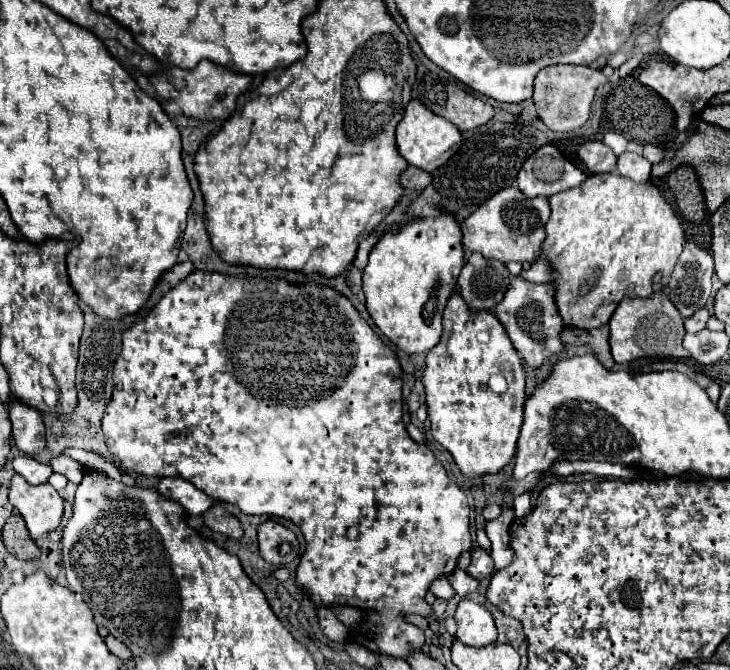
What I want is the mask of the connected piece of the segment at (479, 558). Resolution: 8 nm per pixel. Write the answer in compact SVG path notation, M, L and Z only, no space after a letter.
M482 547L472 549L472 563L468 569L468 575L472 575L474 579L482 581L484 577L488 577L494 571L494 561L490 557L488 551L484 551Z

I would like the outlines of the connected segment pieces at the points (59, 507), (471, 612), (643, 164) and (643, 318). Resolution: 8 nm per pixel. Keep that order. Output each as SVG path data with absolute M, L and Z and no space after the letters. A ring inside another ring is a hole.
M14 473L8 499L24 517L32 539L38 539L60 525L64 501L50 483L30 485L22 475Z
M464 597L460 599L454 617L458 621L456 639L460 639L462 643L472 647L484 647L496 641L496 625L484 605Z
M626 151L618 157L620 175L630 177L632 181L638 181L638 183L650 179L650 167L652 167L652 163L648 159L644 159L642 155L638 155L638 153Z
M656 291L648 299L624 297L608 325L610 325L612 357L616 363L628 363L638 357L656 357L656 359L690 357L690 353L682 347L682 339L686 333L684 319L664 291Z

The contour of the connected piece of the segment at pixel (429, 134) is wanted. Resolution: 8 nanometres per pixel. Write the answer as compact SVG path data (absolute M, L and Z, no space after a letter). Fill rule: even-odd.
M412 99L406 107L404 119L398 123L396 129L396 141L398 141L398 151L400 155L410 163L416 165L428 173L432 173L434 169L438 169L440 165L444 165L444 161L448 161L462 145L462 137L460 131L444 117L432 113L430 109L426 109L420 101Z

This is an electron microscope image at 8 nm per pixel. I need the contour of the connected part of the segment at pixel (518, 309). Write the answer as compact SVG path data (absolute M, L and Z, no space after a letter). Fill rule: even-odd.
M514 277L504 299L500 301L500 305L496 305L494 315L506 329L514 349L532 367L540 367L544 359L548 359L550 355L556 355L564 349L562 341L560 341L564 321L558 313L556 301L554 301L554 285L552 283L540 285L540 283L530 283L522 277Z

